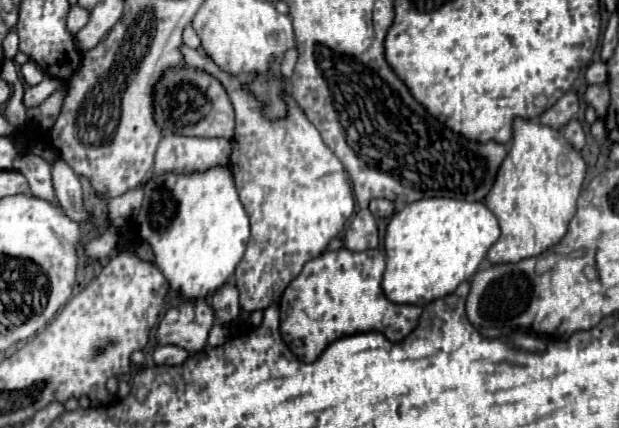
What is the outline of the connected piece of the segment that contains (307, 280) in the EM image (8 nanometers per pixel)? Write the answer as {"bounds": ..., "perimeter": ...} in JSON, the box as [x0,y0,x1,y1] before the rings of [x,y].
{"bounds":[280,249,420,363],"perimeter":[[[338,249],[338,251],[324,251],[316,259],[310,259],[302,273],[286,287],[280,299],[280,333],[284,343],[290,347],[290,351],[306,363],[312,363],[336,337],[356,335],[362,331],[380,331],[390,341],[402,341],[416,325],[420,317],[418,305],[398,305],[386,299],[380,283],[384,273],[384,254],[379,249],[368,251],[350,251],[350,249]]]}

